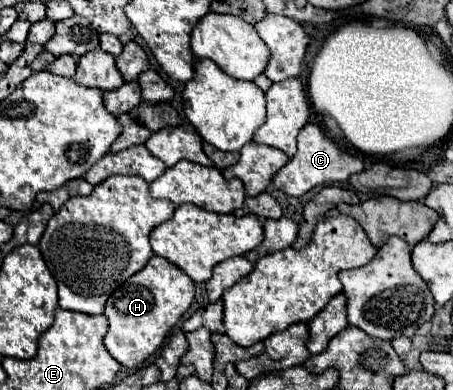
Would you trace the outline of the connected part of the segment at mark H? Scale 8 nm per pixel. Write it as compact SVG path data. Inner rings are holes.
M153 255L149 263L129 277L105 303L105 317L109 319L109 331L105 335L105 349L123 367L135 369L143 365L165 341L165 335L191 307L195 299L193 281L167 259Z

